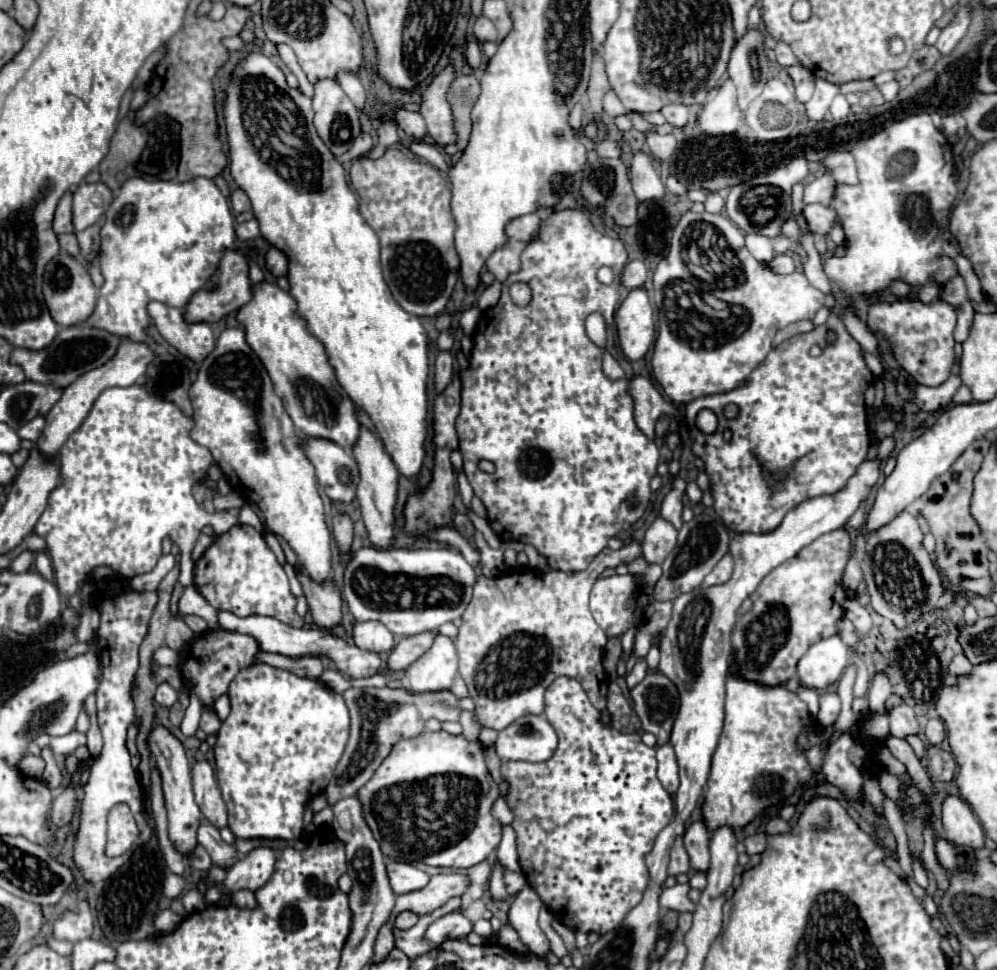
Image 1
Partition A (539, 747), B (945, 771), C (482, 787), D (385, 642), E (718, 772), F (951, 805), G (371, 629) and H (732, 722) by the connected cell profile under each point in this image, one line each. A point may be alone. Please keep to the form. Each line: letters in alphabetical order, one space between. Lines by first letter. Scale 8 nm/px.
A
B
C
D G
E H
F

